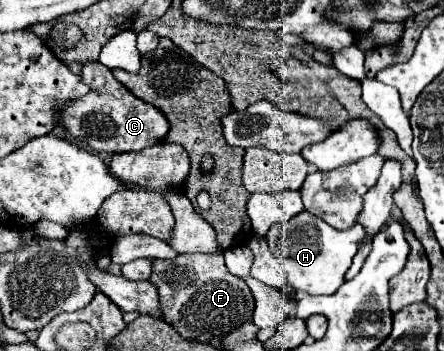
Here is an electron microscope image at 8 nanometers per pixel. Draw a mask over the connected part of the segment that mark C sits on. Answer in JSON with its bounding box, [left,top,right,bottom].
[55,61,169,153]

